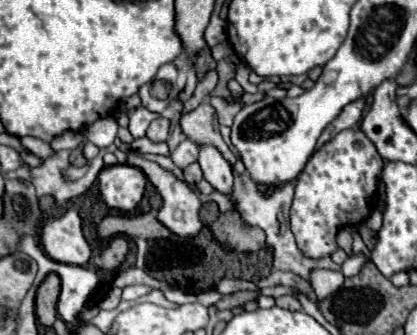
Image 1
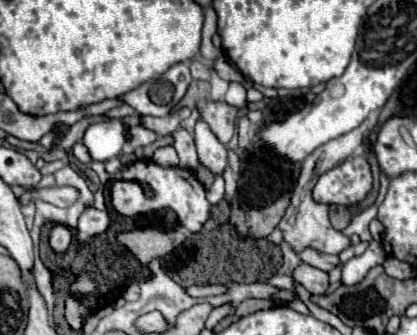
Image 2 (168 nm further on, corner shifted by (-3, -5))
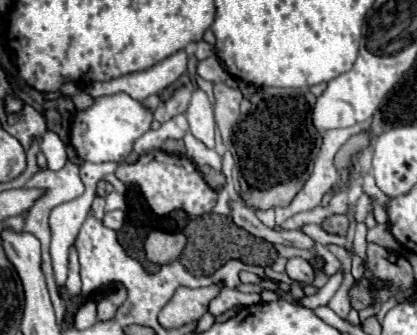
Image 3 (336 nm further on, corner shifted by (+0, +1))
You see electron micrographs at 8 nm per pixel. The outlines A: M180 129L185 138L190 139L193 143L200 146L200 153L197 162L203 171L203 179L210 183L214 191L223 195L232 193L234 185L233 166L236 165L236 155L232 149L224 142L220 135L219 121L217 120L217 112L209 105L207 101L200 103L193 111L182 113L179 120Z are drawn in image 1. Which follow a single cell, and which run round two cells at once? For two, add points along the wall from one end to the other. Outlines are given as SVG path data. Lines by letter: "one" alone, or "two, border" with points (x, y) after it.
A: two, border (200, 146), (202, 144), (211, 144), (232, 166)

